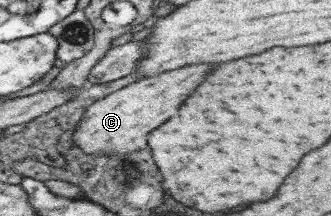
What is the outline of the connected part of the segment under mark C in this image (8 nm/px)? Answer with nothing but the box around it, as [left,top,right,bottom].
[72,64,213,154]

